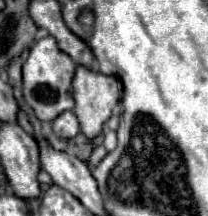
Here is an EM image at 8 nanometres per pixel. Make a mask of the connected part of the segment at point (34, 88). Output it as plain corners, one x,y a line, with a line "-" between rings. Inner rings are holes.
46,36
36,40
36,44
30,48
28,58
22,66
22,94
24,94
24,102
34,110
38,120
52,122
62,112
74,108
74,98
72,98
74,72
76,72
74,60
66,58
66,54
58,50
58,44
54,42
54,38

